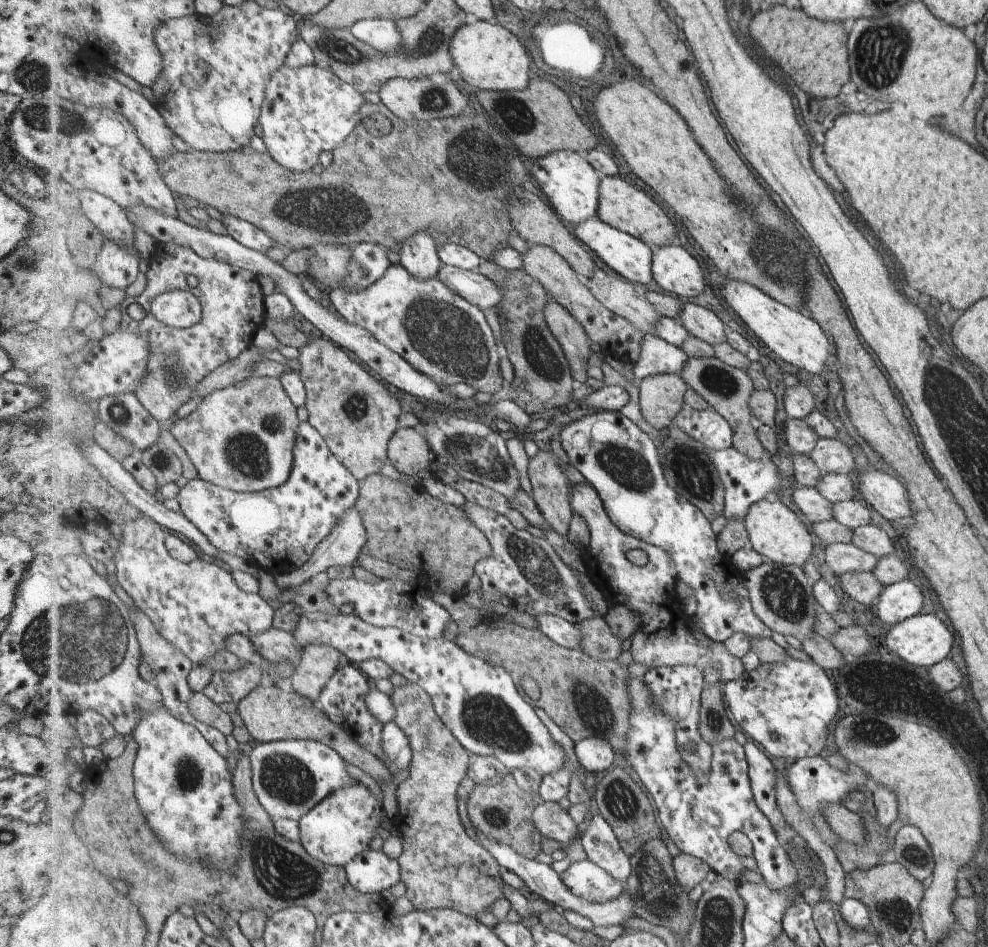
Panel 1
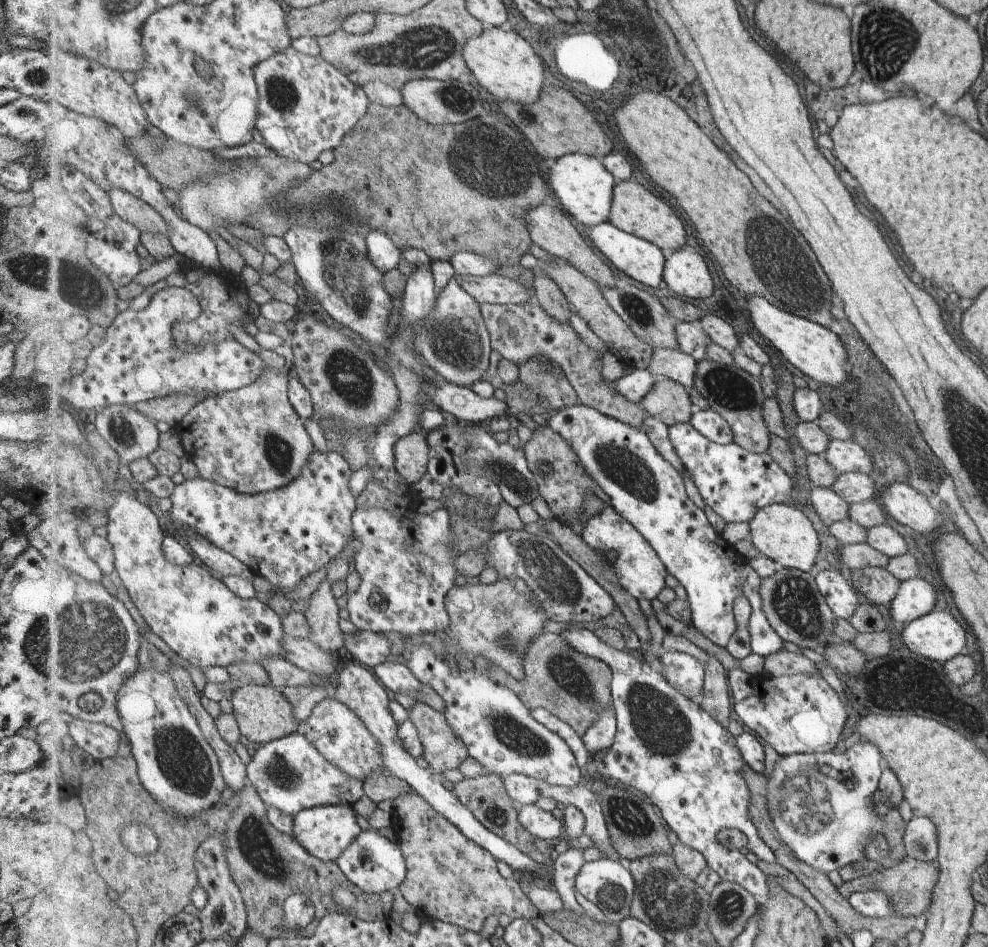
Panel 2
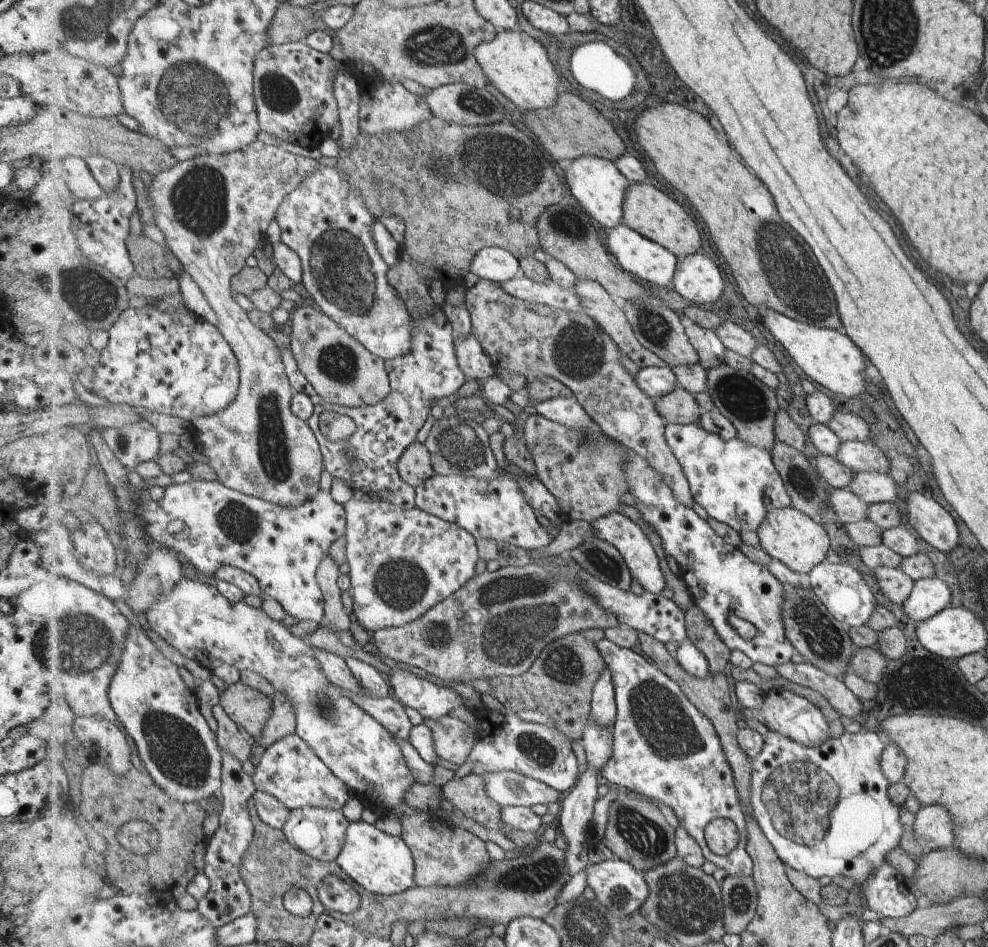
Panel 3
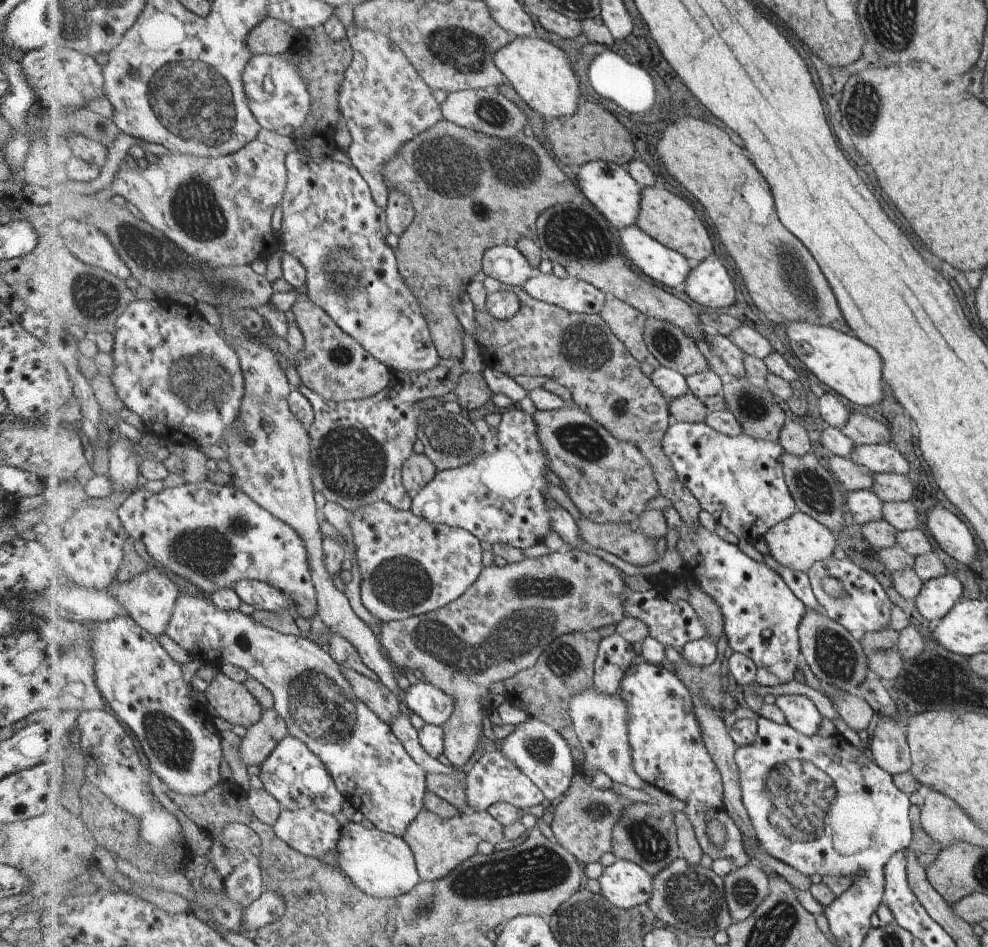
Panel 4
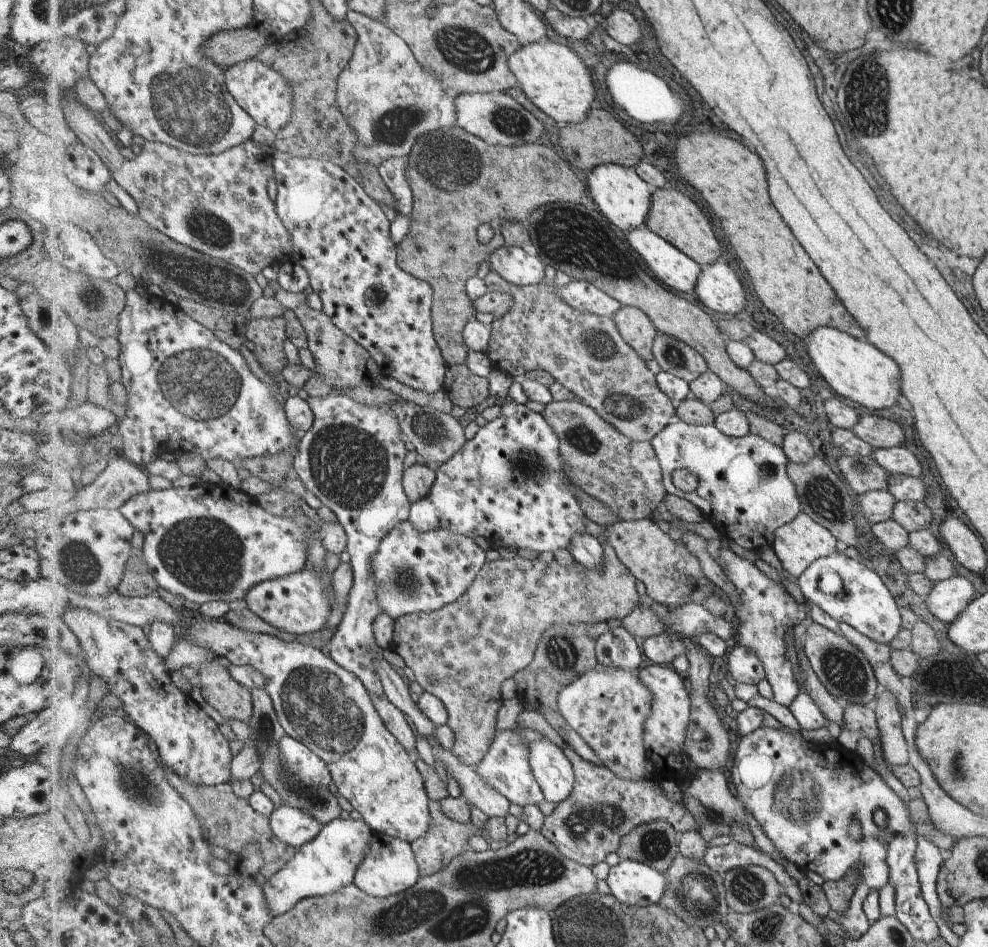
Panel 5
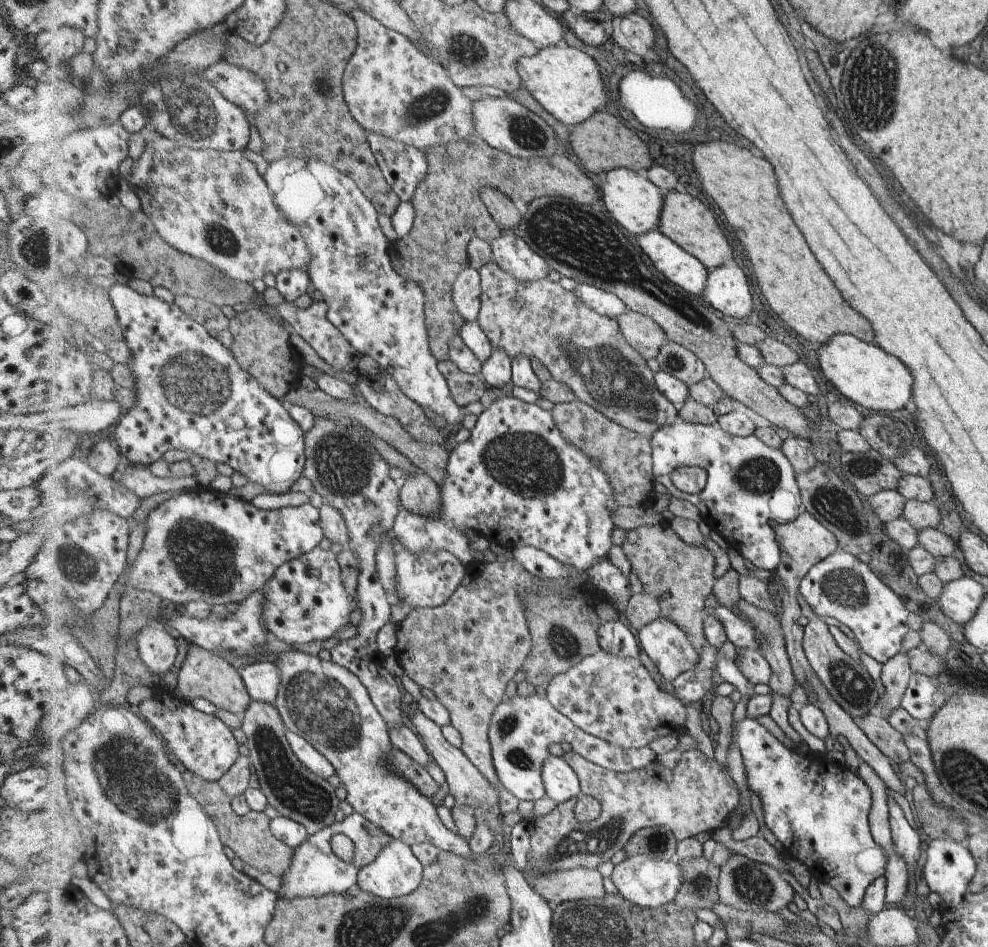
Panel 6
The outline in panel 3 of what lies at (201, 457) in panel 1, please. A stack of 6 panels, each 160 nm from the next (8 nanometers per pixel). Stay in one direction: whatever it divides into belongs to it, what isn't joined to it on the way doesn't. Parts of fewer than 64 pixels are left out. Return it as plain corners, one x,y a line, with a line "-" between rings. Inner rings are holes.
255,141
237,152
202,154
181,161
168,171
152,177
150,187
146,188
147,201
156,212
153,216
155,224
163,232
167,244
182,262
183,268
199,284
209,304
218,314
220,323
217,327
233,347
240,362
240,389
236,399
227,408
201,416
190,424
193,436
203,445
201,452
208,459
209,467
217,474
217,480
243,494
285,506
302,505
319,492
325,465
324,453
308,421
293,412
295,390
292,388
280,348
247,318
246,311
235,302
231,294
231,278
244,269
245,260
263,243
265,229
269,228
271,220
276,218
282,202
296,187
304,183
309,175
315,174
320,166
313,158

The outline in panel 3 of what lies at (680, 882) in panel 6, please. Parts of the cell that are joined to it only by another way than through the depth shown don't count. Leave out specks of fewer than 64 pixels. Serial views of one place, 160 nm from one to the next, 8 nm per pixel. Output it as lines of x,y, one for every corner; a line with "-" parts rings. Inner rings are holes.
615,857
600,863
591,864
587,870
587,884
597,898
615,916
625,918
639,911
643,902
649,898
649,886
643,878
643,872
638,871
630,862

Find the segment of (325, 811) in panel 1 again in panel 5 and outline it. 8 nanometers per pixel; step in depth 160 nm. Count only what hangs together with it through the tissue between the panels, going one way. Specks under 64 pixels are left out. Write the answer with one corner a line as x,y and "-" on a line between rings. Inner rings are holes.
285,802
270,816
270,825
277,838
294,850
317,838
324,827
312,814

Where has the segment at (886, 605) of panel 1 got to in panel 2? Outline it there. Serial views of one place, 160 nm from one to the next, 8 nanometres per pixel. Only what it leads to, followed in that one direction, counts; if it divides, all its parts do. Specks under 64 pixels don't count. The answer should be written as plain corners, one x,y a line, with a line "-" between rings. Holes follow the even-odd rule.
921,576
900,581
890,604
889,614
895,622
906,625
931,612
935,606
935,592

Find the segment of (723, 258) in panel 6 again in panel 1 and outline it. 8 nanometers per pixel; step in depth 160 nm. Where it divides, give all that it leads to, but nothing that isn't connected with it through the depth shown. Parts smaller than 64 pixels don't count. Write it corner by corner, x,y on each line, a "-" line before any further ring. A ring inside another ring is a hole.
602,178
600,182
599,209
597,209
597,212
597,216
603,222
609,223
611,226
633,235
635,238
641,239
650,247
662,247
677,243
675,237
677,236
677,228
671,222
671,218
665,214
665,210
649,194
645,194
643,190
637,190
635,186
631,186
623,178

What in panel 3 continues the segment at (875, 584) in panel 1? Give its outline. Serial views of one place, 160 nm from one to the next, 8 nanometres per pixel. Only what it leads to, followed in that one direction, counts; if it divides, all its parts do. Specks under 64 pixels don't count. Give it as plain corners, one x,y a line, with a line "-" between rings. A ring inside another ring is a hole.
879,567
873,578
882,594
895,604
902,604
911,590
913,581
899,568

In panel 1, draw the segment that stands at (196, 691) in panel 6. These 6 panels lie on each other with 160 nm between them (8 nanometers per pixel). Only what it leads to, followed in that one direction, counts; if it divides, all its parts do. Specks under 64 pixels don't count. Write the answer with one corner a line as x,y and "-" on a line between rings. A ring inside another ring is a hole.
279,686
254,688
243,697
237,710
252,738
258,743
287,739
315,739
332,746
346,760
371,776
375,782
393,780
386,764
373,751
361,744
346,727
331,720
317,703
303,696
298,690
286,692

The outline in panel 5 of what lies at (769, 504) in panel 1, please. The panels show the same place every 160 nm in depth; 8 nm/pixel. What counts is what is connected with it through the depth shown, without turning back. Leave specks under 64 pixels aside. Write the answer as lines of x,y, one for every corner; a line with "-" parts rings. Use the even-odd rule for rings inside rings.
803,511
793,522
776,530
773,550
784,570
798,578
816,560
835,554
837,539

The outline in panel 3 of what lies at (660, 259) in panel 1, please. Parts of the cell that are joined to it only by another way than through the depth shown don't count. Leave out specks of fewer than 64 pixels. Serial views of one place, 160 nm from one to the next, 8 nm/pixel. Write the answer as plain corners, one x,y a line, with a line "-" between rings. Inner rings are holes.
703,251
679,259
673,289
697,305
713,304
725,292
725,278
715,260

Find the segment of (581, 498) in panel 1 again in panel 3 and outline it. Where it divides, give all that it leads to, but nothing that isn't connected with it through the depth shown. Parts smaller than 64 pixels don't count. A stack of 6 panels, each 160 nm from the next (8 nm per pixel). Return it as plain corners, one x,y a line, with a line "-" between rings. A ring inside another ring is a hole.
615,510
611,514
591,522
591,524
595,537
610,542
614,547
620,550
620,553
628,564
632,578
634,578
646,592
659,593
665,590
665,586
667,586
665,583
665,574
663,574
663,569
659,568
659,566
661,566
661,560
659,560
659,556
657,556
657,552
655,552
651,540
649,540
649,536
645,534
645,530
643,530
637,522
633,522
631,518
623,516
623,514

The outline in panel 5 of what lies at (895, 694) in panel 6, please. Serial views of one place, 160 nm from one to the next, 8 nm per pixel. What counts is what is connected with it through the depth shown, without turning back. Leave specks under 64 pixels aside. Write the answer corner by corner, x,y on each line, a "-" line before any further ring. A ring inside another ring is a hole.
881,689
874,703
883,755
889,766
908,765
907,742
901,733
902,718
891,692

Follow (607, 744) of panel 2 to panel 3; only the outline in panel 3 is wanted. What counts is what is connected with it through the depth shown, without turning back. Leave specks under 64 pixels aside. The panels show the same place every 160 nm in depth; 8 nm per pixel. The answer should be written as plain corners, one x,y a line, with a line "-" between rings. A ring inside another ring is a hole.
608,666
604,670
602,677
594,686
592,713
590,716
600,727
613,728
618,719
616,690
612,679
612,672

